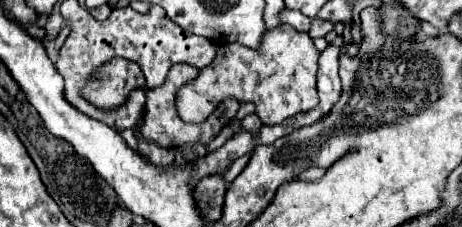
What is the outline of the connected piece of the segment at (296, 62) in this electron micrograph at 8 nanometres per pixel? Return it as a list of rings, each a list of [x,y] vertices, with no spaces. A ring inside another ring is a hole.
[[[279,24],[265,32],[261,48],[245,48],[243,44],[223,44],[217,48],[215,60],[205,66],[199,76],[177,92],[177,110],[185,122],[203,122],[217,104],[225,98],[235,98],[241,104],[253,102],[255,114],[267,126],[281,124],[283,120],[313,110],[317,106],[317,74],[319,52],[307,32],[297,32],[289,24]]]

